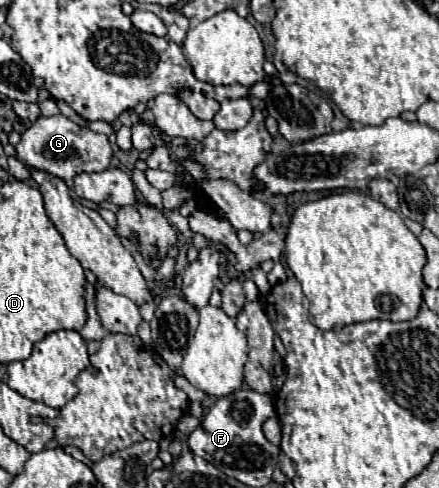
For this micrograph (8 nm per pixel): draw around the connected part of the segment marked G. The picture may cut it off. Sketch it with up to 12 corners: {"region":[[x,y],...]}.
{"region":[[40,116],[16,146],[30,168],[62,180],[104,172],[106,134]]}

